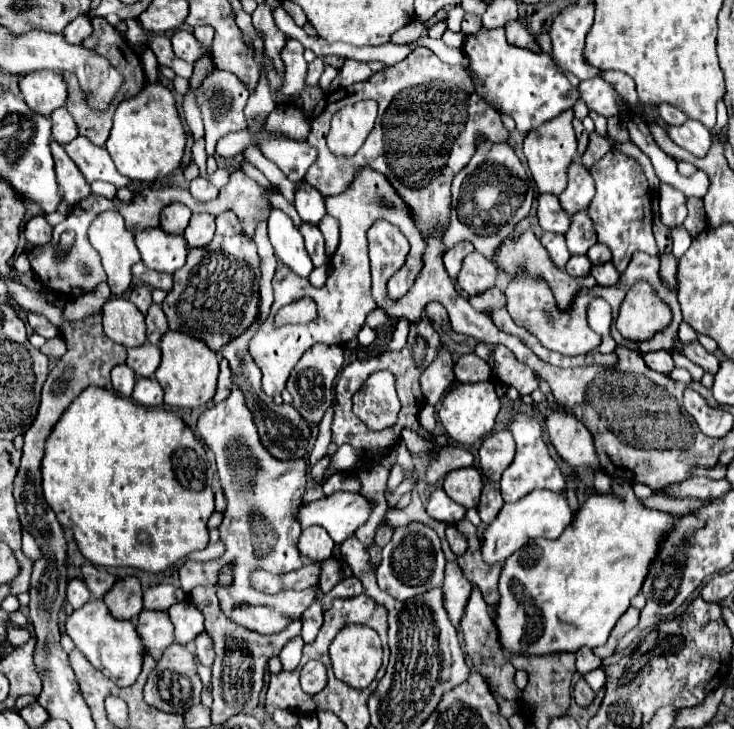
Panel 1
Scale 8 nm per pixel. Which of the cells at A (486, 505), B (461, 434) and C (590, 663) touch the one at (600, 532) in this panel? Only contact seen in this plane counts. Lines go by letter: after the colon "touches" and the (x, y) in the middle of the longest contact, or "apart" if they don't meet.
A: apart
B: apart
C: touches (584, 646)

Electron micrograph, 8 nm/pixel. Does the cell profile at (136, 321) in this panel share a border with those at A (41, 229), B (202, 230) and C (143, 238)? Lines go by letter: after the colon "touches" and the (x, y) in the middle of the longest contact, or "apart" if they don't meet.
A: apart
B: apart
C: apart

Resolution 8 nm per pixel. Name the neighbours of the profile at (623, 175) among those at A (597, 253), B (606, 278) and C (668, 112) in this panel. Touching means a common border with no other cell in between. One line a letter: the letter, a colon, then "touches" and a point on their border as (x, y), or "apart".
A: touches (607, 247)
B: touches (615, 267)
C: apart

